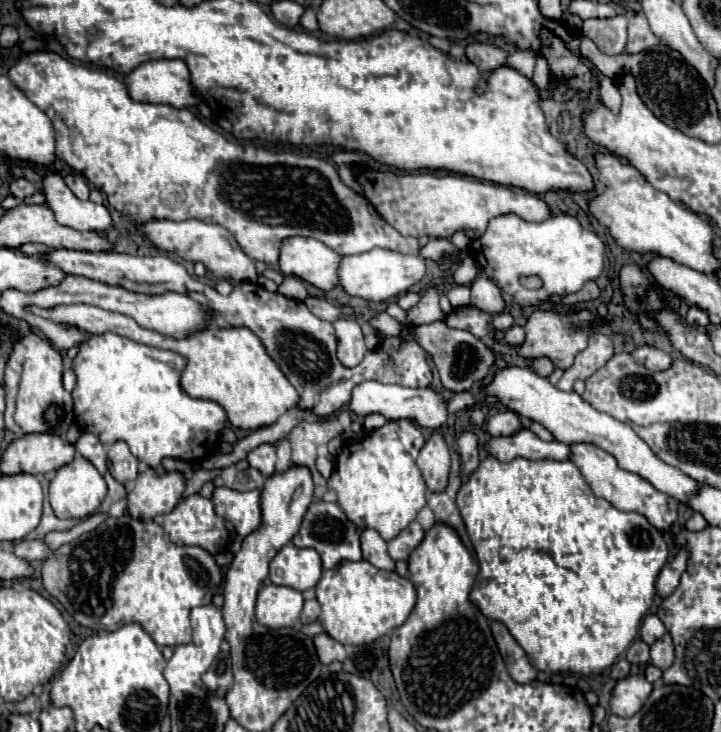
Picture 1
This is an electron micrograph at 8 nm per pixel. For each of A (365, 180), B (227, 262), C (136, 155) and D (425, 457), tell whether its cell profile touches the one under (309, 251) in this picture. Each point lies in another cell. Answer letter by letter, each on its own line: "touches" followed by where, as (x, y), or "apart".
A: apart
B: apart
C: touches (310, 237)
D: apart

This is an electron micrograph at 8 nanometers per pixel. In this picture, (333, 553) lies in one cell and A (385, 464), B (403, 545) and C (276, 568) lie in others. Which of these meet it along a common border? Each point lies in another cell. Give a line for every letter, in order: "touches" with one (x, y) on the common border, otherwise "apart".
A: touches (347, 517)
B: apart
C: touches (311, 548)

